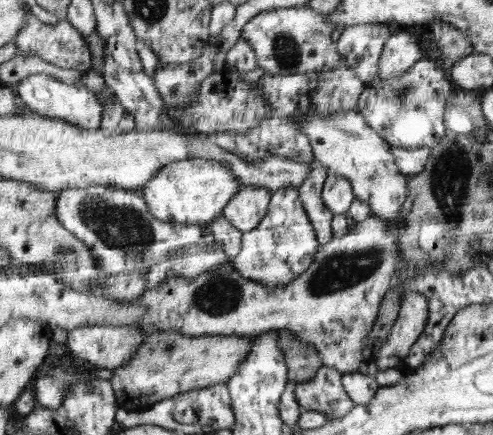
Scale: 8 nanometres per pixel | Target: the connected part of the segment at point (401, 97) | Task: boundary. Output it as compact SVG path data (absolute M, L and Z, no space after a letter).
M433 58L418 61L409 72L401 77L383 79L376 76L371 82L365 83L366 89L362 92L361 99L357 105L359 112L363 114L366 121L378 134L390 143L391 147L405 147L405 149L417 149L419 147L429 147L433 150L437 147L445 135L445 125L443 125L443 113L445 113L445 99L449 97L449 81L443 75L443 71L437 69L433 63Z

